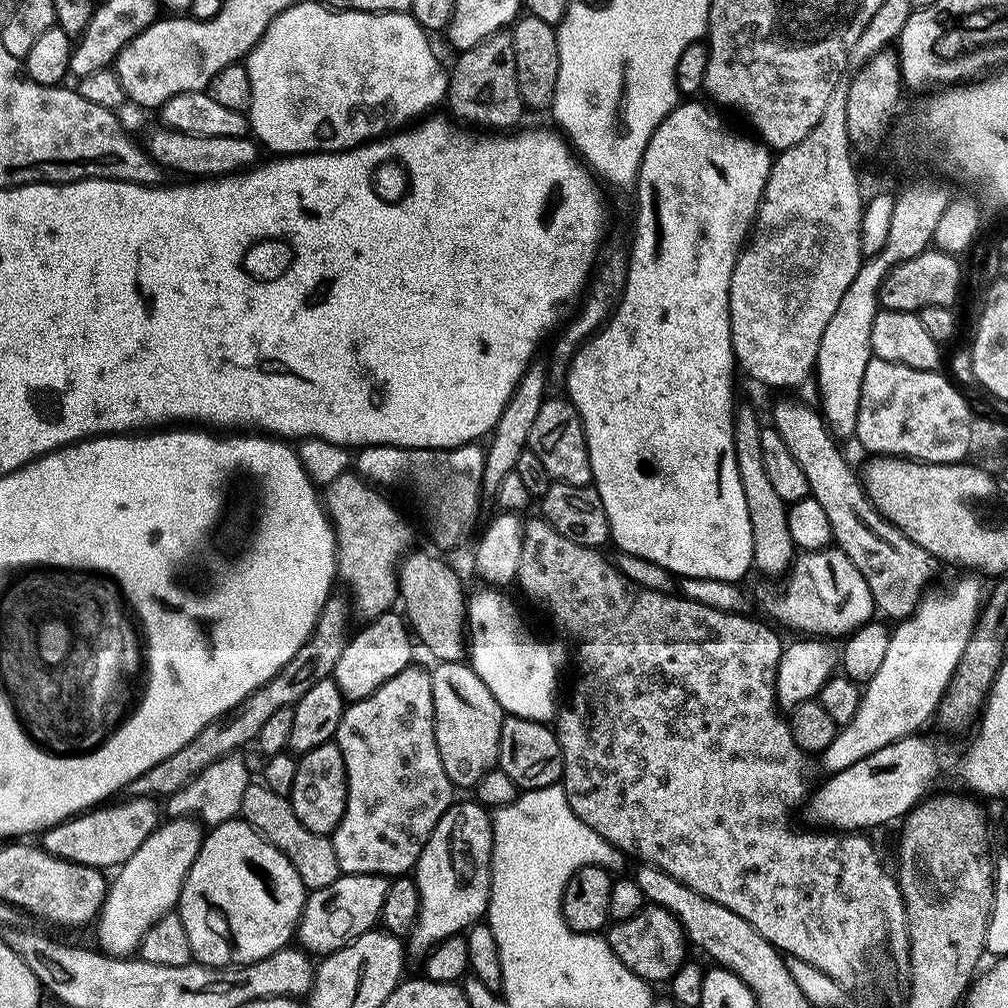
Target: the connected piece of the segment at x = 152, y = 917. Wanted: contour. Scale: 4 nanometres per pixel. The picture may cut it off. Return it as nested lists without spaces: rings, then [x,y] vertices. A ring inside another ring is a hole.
[[[172,818],[161,823],[156,833],[149,838],[115,873],[108,889],[108,900],[100,914],[100,944],[107,955],[113,958],[132,958],[139,953],[140,944],[163,916],[177,911],[180,895],[186,878],[194,866],[204,844],[206,832],[195,819]]]

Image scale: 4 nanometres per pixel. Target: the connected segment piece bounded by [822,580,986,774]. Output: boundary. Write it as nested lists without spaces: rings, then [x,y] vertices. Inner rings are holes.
[[[960,580],[949,592],[934,592],[912,613],[911,620],[895,625],[886,662],[863,689],[854,722],[843,725],[836,741],[823,753],[828,774],[846,770],[878,754],[878,750],[886,746],[917,735],[920,727],[939,713],[948,687],[976,632],[986,601],[986,588],[976,580]]]

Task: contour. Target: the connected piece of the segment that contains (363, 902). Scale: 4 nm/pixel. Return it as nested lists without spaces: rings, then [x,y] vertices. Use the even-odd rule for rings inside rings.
[[[341,875],[338,882],[315,889],[304,903],[298,929],[299,947],[313,957],[323,958],[354,943],[381,923],[389,891],[389,881],[382,876]]]

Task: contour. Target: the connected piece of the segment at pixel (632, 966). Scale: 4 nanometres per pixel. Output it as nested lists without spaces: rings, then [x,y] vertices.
[[[647,905],[632,919],[613,923],[607,931],[606,939],[615,956],[628,970],[654,986],[662,982],[671,983],[688,958],[687,936],[680,920],[656,905]]]

